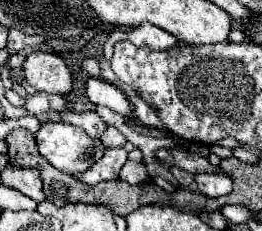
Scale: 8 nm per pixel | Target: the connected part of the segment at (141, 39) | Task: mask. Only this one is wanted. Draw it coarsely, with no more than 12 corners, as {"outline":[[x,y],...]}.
{"outline":[[149,23],[127,35],[137,47],[167,51],[179,45],[171,33]]}

